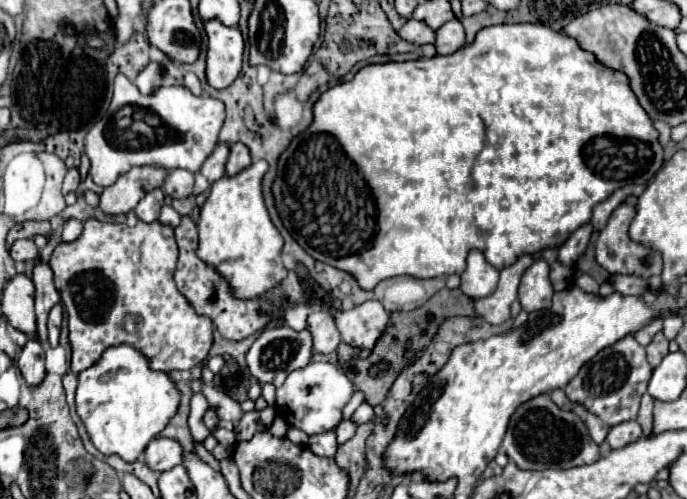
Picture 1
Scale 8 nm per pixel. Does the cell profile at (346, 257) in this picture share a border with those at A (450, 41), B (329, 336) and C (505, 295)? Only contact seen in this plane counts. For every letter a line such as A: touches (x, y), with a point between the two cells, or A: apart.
A: touches (451, 52)
B: apart
C: touches (516, 259)

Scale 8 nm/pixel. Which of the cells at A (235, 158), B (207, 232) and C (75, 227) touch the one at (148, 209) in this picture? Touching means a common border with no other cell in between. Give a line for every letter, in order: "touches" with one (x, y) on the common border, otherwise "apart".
A: apart
B: apart
C: apart

